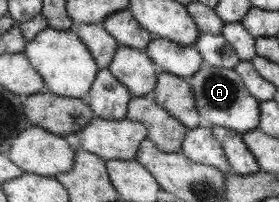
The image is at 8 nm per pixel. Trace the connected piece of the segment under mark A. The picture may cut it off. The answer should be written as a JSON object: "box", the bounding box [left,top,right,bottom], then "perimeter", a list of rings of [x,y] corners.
{"box":[187,64,260,133],"perimeter":[[[202,64],[187,81],[199,115],[199,127],[210,128],[217,125],[238,133],[257,129],[260,101],[247,93],[244,82],[235,70]]]}

